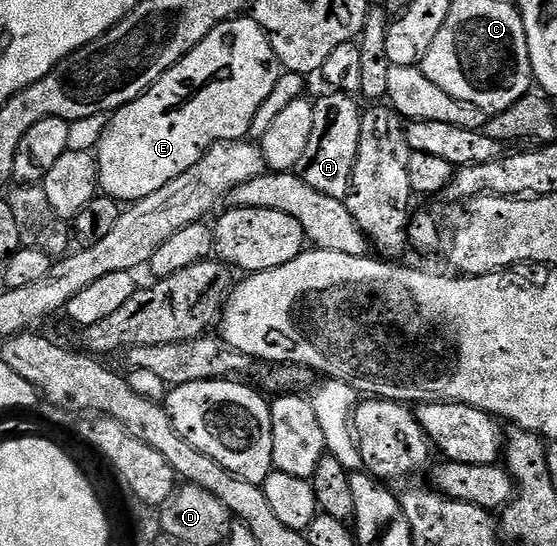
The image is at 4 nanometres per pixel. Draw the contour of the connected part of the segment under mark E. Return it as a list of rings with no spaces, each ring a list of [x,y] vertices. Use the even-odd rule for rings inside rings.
[[[238,16],[227,22],[220,22],[200,44],[191,48],[191,52],[187,52],[187,56],[180,58],[155,85],[144,90],[139,97],[131,100],[127,105],[120,106],[119,109],[113,111],[101,137],[101,142],[95,151],[97,184],[100,193],[104,197],[114,198],[116,202],[122,204],[138,202],[143,200],[143,196],[151,196],[151,192],[159,192],[159,188],[163,188],[163,184],[171,184],[171,180],[175,180],[175,176],[183,176],[183,172],[187,172],[187,168],[195,165],[215,144],[242,141],[248,135],[251,124],[255,120],[255,112],[259,112],[259,108],[263,108],[263,100],[267,100],[267,96],[271,96],[271,91],[275,89],[275,84],[281,79],[282,73],[283,67],[281,61],[275,56],[275,48],[271,48],[271,40],[265,35],[263,28],[259,28],[259,24],[253,17]]]

